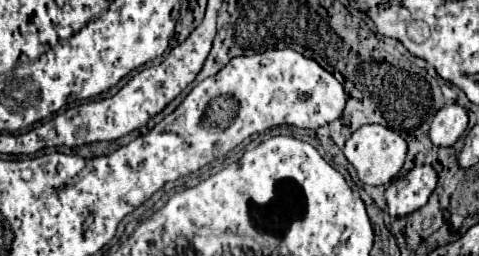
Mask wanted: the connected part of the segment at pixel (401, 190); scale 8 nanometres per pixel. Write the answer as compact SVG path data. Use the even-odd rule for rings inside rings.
M420 165L404 177L394 179L386 189L388 213L392 217L406 217L424 207L438 183L438 171L432 165Z

